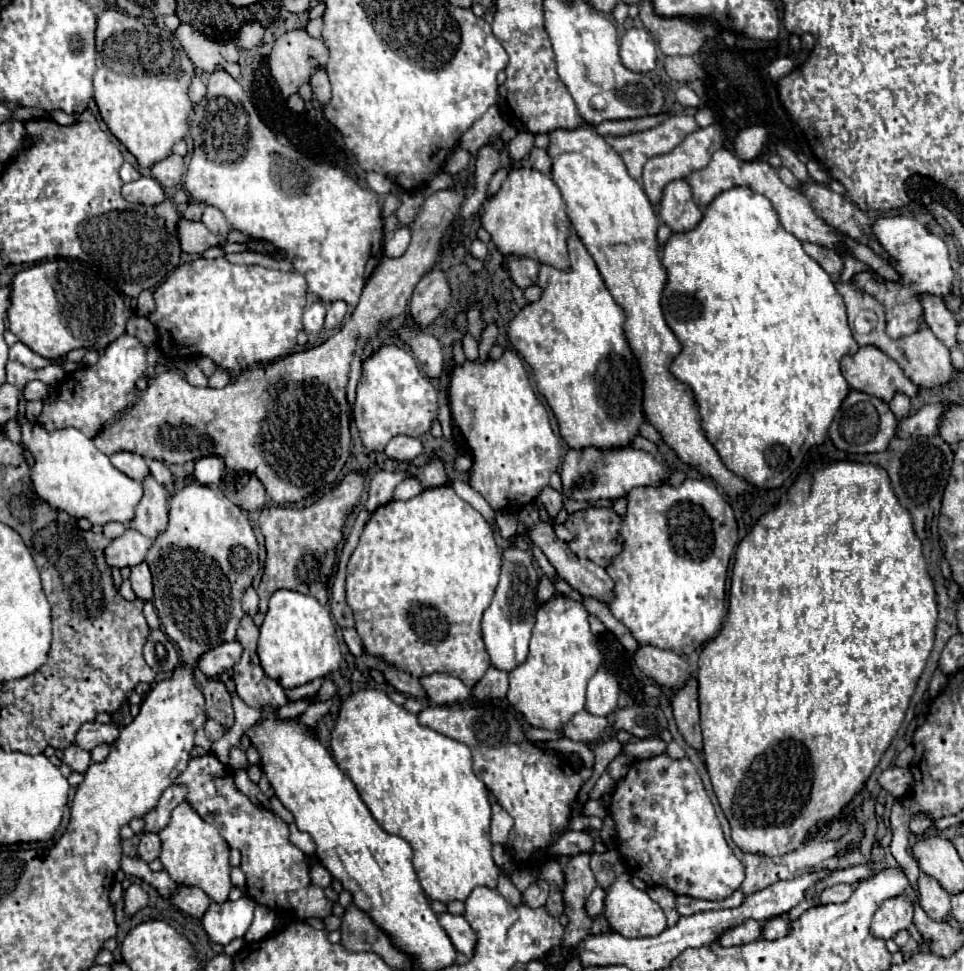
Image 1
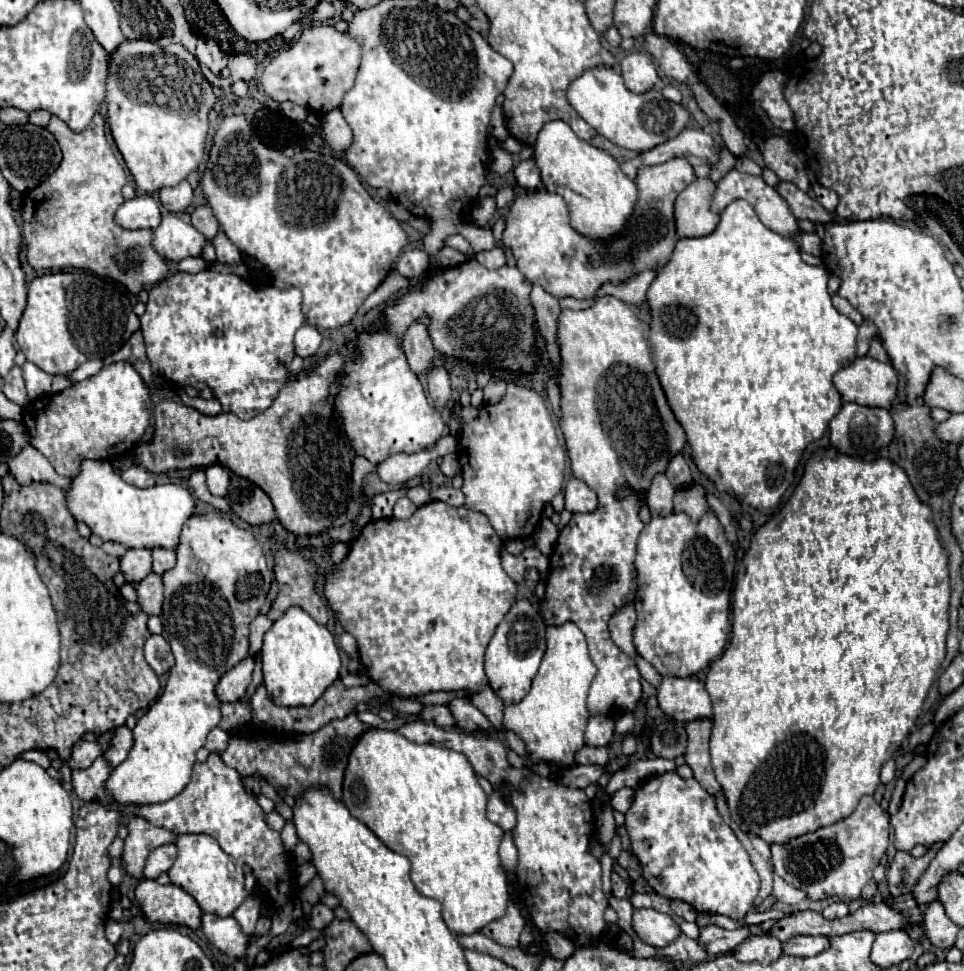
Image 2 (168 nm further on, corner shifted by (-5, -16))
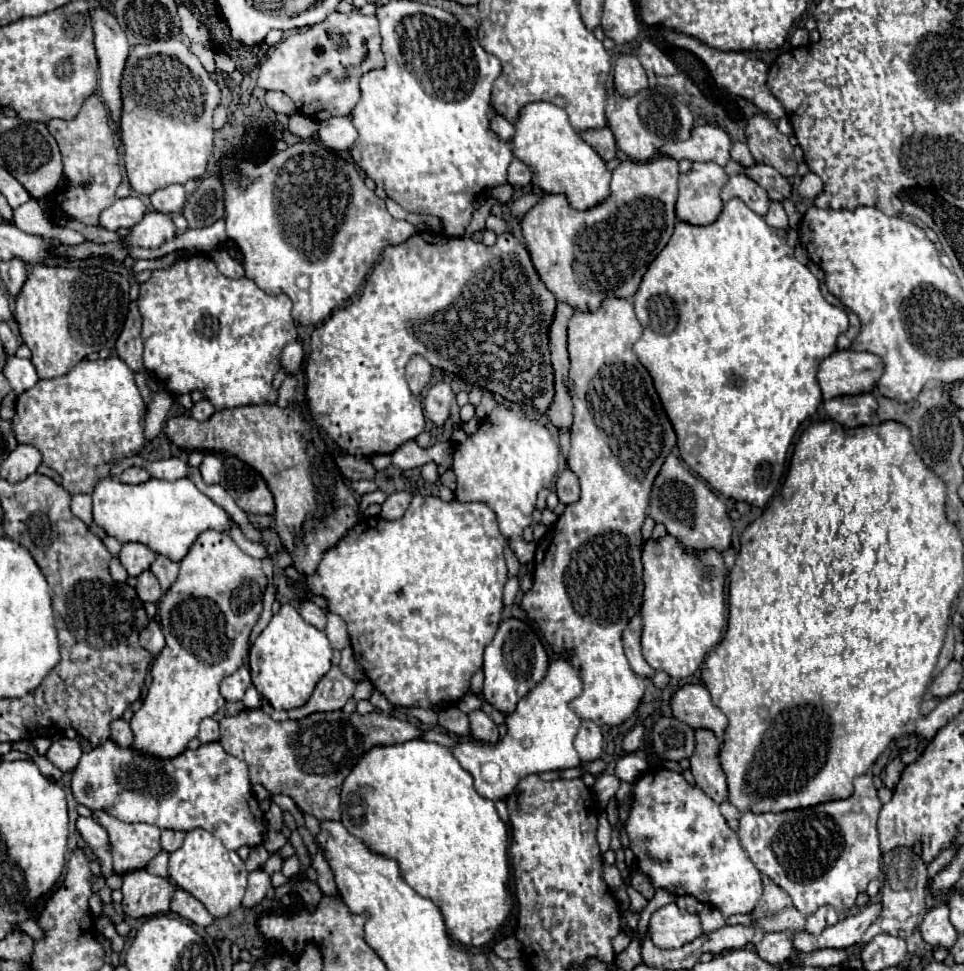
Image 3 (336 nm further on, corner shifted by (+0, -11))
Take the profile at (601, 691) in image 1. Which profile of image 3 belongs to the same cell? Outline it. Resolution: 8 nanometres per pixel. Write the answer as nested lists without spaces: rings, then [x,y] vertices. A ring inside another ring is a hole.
[[[582,721],[582,727],[574,741],[574,749],[578,751],[580,761],[584,763],[596,761],[602,755],[602,745],[604,737],[600,733],[600,725],[596,725],[594,721]]]

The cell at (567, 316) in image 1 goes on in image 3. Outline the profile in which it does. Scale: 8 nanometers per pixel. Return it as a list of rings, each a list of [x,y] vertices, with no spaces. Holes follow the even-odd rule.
[[[606,299],[604,305],[600,307],[598,313],[580,313],[576,311],[568,323],[568,351],[570,351],[570,391],[572,391],[572,401],[574,401],[574,425],[572,425],[572,447],[570,447],[570,455],[568,455],[568,467],[576,473],[578,481],[580,481],[580,499],[572,505],[566,505],[566,511],[558,517],[558,521],[548,529],[546,537],[542,537],[542,541],[538,541],[536,547],[536,555],[534,555],[534,583],[532,589],[524,593],[520,607],[524,609],[524,613],[538,623],[544,639],[550,643],[552,651],[556,655],[570,655],[570,663],[572,667],[578,671],[580,679],[582,679],[582,693],[570,701],[570,707],[574,709],[574,713],[580,719],[590,719],[598,725],[610,725],[610,727],[618,727],[622,725],[640,705],[642,695],[644,695],[644,681],[630,669],[628,659],[624,655],[624,647],[622,647],[622,631],[626,629],[626,625],[630,623],[630,619],[640,611],[642,605],[642,593],[644,593],[644,583],[642,583],[642,535],[640,529],[644,525],[646,519],[646,511],[648,511],[648,501],[650,501],[650,489],[654,483],[654,477],[658,475],[666,455],[672,451],[672,447],[676,445],[676,433],[672,429],[670,419],[666,417],[662,403],[658,399],[658,393],[652,385],[652,377],[648,375],[646,367],[636,359],[632,345],[640,339],[642,335],[642,327],[634,315],[634,307],[632,303],[628,303],[626,299]]]

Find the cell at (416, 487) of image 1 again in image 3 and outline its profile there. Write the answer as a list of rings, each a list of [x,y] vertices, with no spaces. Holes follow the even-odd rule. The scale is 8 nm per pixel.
[[[400,491],[400,493],[392,493],[386,497],[386,501],[382,503],[382,511],[380,511],[380,517],[386,519],[386,521],[392,521],[392,519],[400,519],[408,505],[410,505],[410,499],[412,495],[406,493],[406,491]]]

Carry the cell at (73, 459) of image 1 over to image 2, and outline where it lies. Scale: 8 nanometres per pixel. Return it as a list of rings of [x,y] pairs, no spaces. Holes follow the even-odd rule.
[[[91,458],[81,460],[79,474],[71,478],[71,486],[65,490],[65,500],[77,522],[85,522],[105,542],[119,542],[125,548],[175,548],[183,522],[195,512],[195,502],[187,488],[177,484],[137,488],[127,484],[107,460]]]

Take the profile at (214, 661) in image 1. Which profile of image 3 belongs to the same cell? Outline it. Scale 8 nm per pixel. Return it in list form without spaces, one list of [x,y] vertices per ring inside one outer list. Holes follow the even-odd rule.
[[[240,667],[240,671],[236,671],[236,675],[230,675],[228,679],[222,681],[220,693],[226,701],[240,701],[250,685],[252,685],[250,671],[246,667]]]

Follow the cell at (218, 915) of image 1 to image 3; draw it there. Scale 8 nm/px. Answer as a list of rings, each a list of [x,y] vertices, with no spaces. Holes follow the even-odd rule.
[[[174,885],[174,897],[170,901],[170,909],[200,927],[208,927],[214,921],[214,917],[206,911],[206,907],[196,897],[192,897],[190,893],[186,893],[176,885]]]

